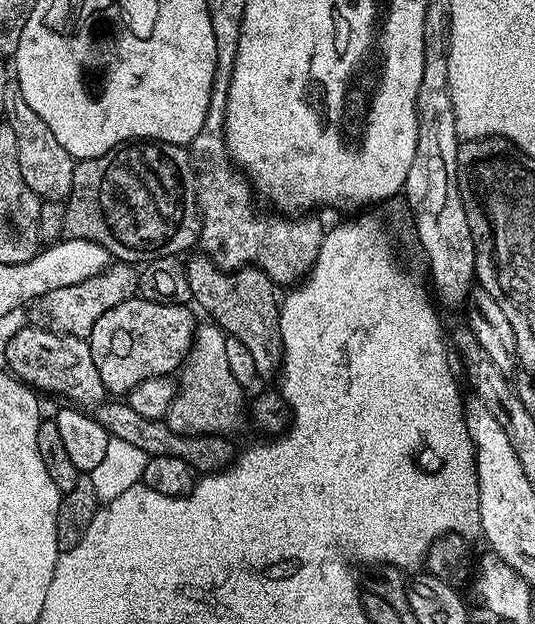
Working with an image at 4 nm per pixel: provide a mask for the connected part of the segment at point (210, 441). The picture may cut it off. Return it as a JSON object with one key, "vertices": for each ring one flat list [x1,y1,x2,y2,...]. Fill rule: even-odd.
{"vertices":[[105,401,96,404,94,414,98,425,108,431,111,438,118,441,126,441,137,449,142,449,149,457,179,457,186,461,197,473,215,473,223,471,225,467,232,464,238,454,238,447,231,443,231,438,223,434,214,435,187,435,186,433,174,433,170,425,164,419,151,419,142,417,135,409,130,409,127,401],[112,402,112,403,111,403]]}

